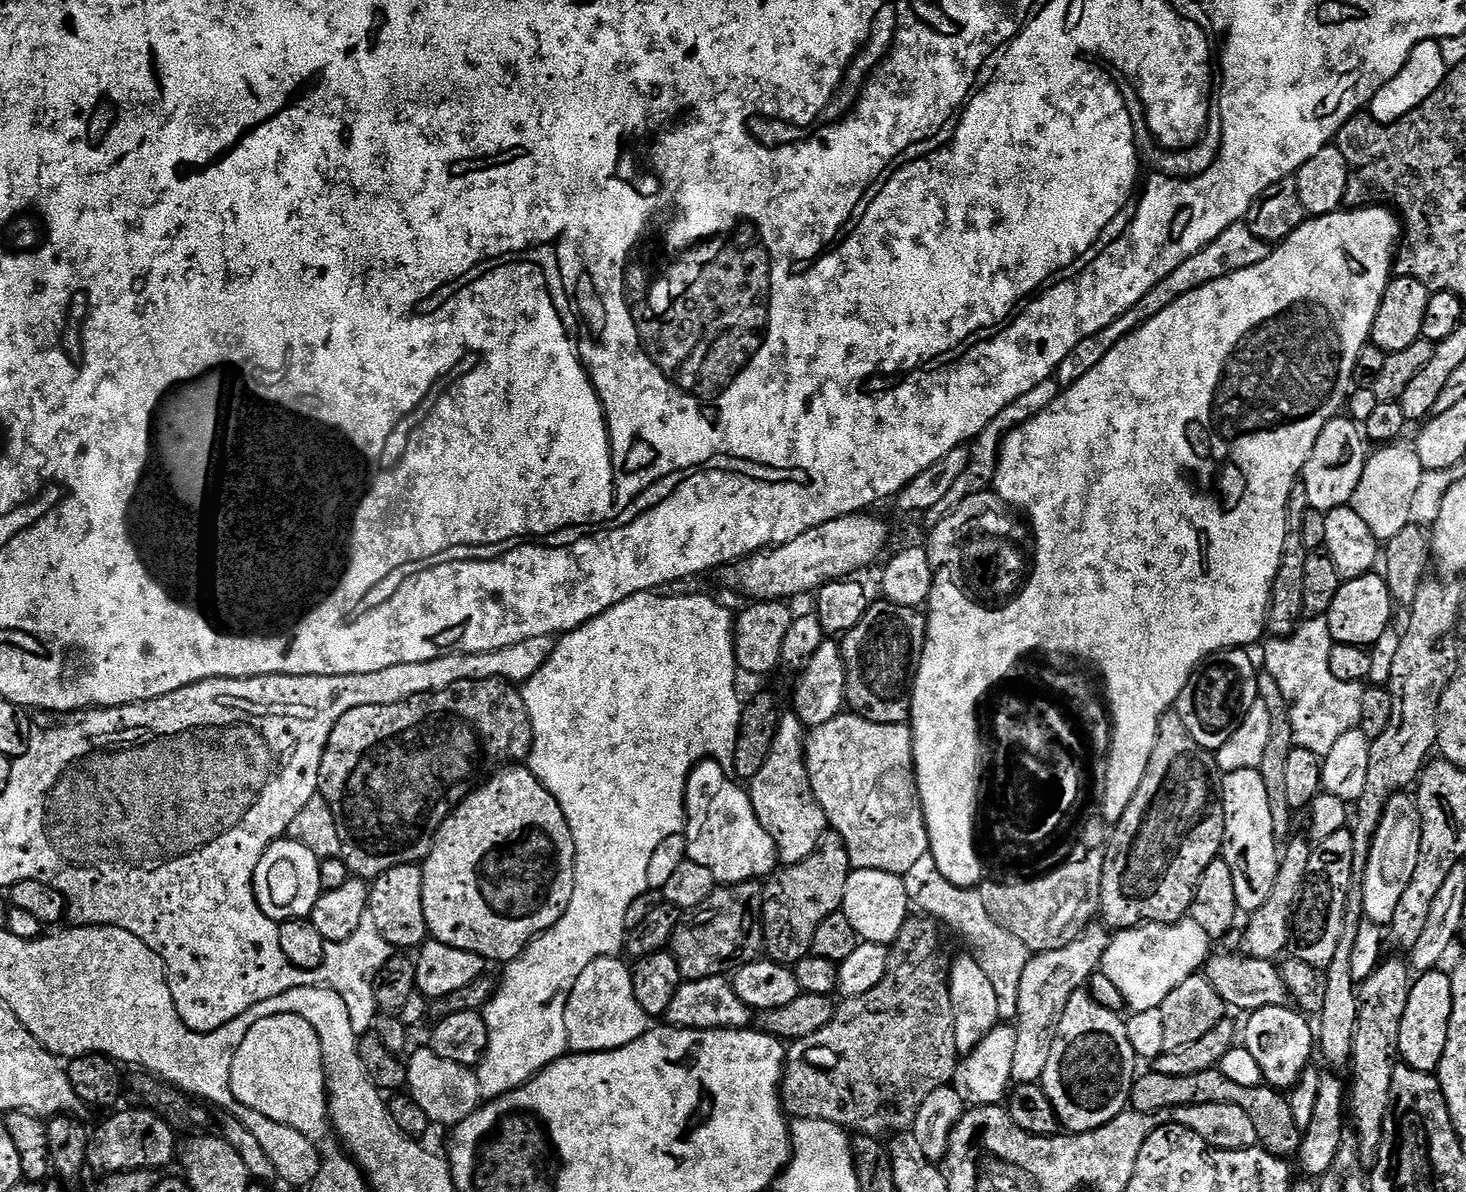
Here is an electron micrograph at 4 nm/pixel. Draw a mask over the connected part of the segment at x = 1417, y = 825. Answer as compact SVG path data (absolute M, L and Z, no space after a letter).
M1408 794L1392 796L1390 802L1386 802L1362 877L1367 919L1381 926L1391 925L1394 910L1398 910L1402 893L1406 891L1406 886L1410 886L1410 878L1414 878L1414 870L1418 867L1418 850L1422 850L1422 818L1415 799Z

